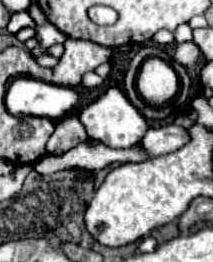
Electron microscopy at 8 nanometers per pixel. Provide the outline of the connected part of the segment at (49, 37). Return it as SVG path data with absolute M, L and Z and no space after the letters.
M44 23L36 29L36 39L38 39L38 45L32 49L32 57L38 59L42 55L48 55L48 49L56 43L64 43L68 39L68 35L64 35L56 25L52 23Z

